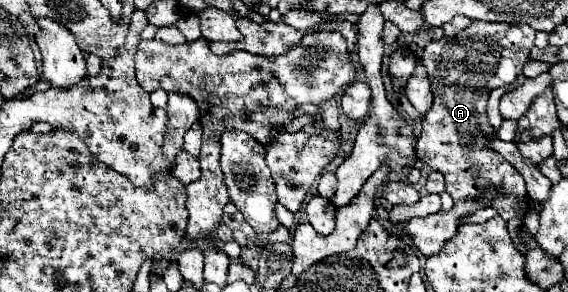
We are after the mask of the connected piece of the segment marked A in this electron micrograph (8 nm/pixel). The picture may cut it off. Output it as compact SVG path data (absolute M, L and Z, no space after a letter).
M473 21L463 33L457 33L455 37L445 37L441 41L431 41L423 51L421 59L427 69L431 89L433 89L433 107L423 117L423 129L417 141L417 157L427 163L431 169L443 173L445 177L445 191L453 197L453 201L471 201L471 197L479 197L479 189L483 185L503 185L503 197L499 201L491 201L491 205L499 211L499 215L505 219L511 241L515 241L515 247L519 247L521 253L527 253L525 241L519 237L523 229L523 217L529 211L529 197L525 191L525 181L517 173L517 169L499 157L493 149L487 149L487 141L483 141L483 133L491 133L491 137L497 137L495 129L491 129L491 123L487 121L487 99L489 93L499 85L511 85L521 75L523 65L529 61L529 49L533 47L535 29L529 25L507 25L507 23L483 23Z

